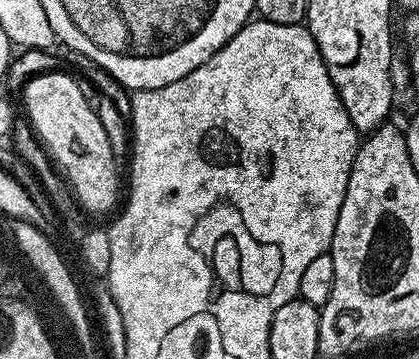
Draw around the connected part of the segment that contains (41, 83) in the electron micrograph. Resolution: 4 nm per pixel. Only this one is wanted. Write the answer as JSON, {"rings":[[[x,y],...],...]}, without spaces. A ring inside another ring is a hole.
{"rings":[[[45,72],[27,82],[22,90],[24,109],[28,112],[26,117],[48,156],[62,170],[75,200],[92,213],[108,213],[115,207],[116,196],[120,193],[114,152],[99,119],[97,106],[82,95],[76,77],[62,72]]]}

